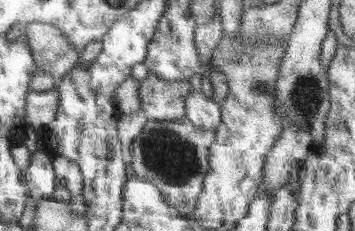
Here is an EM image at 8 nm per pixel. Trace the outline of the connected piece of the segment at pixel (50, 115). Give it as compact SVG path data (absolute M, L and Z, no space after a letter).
M55 87L50 91L30 91L25 99L23 122L30 123L37 130L41 126L50 124L58 113L59 101L59 89L55 89Z

